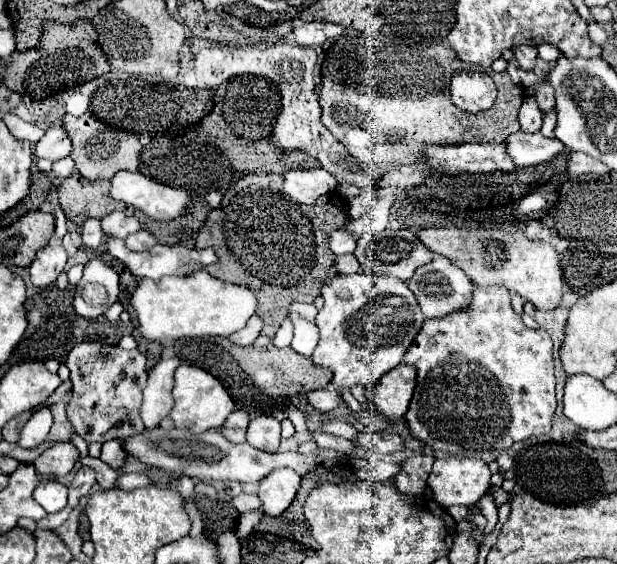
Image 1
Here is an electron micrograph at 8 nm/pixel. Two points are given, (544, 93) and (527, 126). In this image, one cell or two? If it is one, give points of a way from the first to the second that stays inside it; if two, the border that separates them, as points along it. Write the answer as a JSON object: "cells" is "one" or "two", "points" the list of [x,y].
{"cells":"two","points":[[535,96],[538,106],[542,108],[542,112],[544,114]]}

